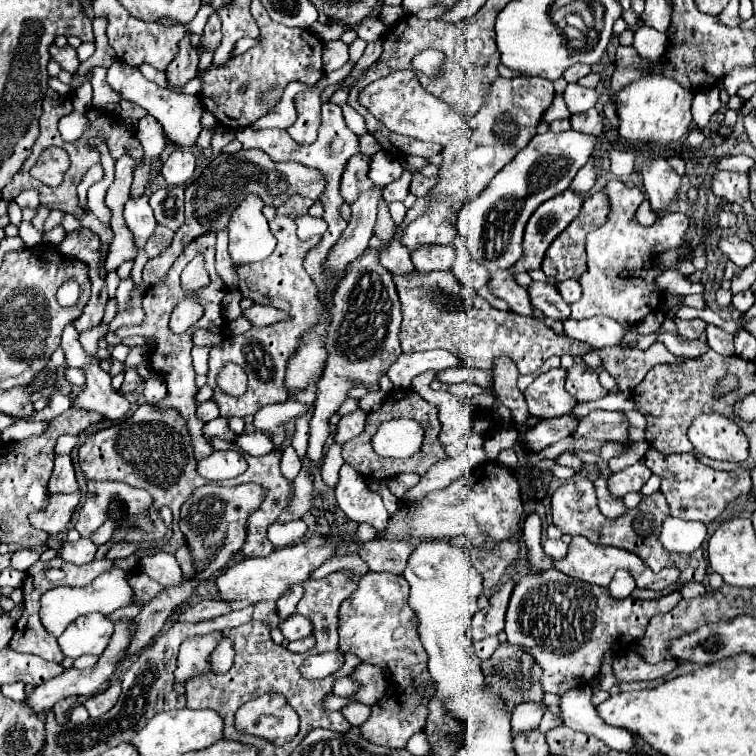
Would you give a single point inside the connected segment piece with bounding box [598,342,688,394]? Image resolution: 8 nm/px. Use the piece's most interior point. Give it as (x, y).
(628, 366)

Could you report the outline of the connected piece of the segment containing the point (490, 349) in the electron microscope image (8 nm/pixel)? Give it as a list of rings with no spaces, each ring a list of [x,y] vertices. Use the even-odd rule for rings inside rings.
[[[412,272],[408,276],[394,276],[394,282],[404,316],[400,324],[400,342],[404,354],[444,348],[458,356],[466,356],[468,364],[476,368],[490,368],[492,360],[504,354],[516,362],[520,372],[532,374],[550,356],[570,354],[578,358],[594,352],[594,348],[586,346],[584,342],[554,334],[552,328],[546,326],[540,318],[518,316],[514,312],[502,312],[492,308],[476,292],[464,292],[452,272]]]

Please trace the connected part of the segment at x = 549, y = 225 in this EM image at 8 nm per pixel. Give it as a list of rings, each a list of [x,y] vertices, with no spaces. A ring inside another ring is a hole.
[[[564,190],[562,194],[556,194],[554,198],[546,200],[542,206],[538,206],[538,210],[530,216],[530,222],[526,224],[526,232],[524,232],[524,244],[522,248],[526,250],[526,254],[522,254],[522,258],[510,268],[512,274],[518,272],[528,272],[528,270],[538,270],[540,262],[544,258],[544,252],[548,250],[548,246],[552,244],[552,240],[564,230],[568,228],[568,224],[578,216],[580,208],[584,202],[584,194],[574,192],[574,190]]]

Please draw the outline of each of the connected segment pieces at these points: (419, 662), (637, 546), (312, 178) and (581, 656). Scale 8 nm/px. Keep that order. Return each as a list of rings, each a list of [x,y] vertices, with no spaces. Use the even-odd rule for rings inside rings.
[[[368,572],[360,578],[358,590],[348,600],[344,600],[339,609],[339,650],[358,654],[358,658],[362,658],[364,662],[382,668],[386,678],[398,688],[398,694],[384,696],[380,702],[376,702],[372,706],[372,716],[360,726],[362,736],[368,742],[382,744],[386,748],[406,748],[408,738],[412,734],[424,730],[424,724],[428,718],[428,700],[434,694],[434,686],[430,684],[430,678],[426,674],[426,658],[428,656],[426,656],[426,652],[420,644],[418,632],[416,632],[418,618],[408,604],[408,592],[410,592],[408,582],[402,576],[388,574],[388,572]],[[418,688],[428,688],[428,692],[424,696],[420,696]]]
[[[576,478],[570,480],[568,484],[562,484],[554,494],[552,494],[552,518],[554,524],[570,536],[584,536],[594,544],[600,546],[616,546],[628,552],[638,554],[642,560],[648,560],[646,564],[652,568],[664,568],[664,566],[676,566],[680,570],[680,578],[676,584],[686,584],[690,580],[698,580],[702,582],[706,576],[706,560],[702,558],[702,548],[698,548],[692,554],[674,554],[664,550],[664,546],[660,546],[658,538],[660,538],[660,528],[662,522],[670,516],[670,508],[666,506],[666,498],[656,492],[648,498],[642,498],[642,502],[628,510],[626,514],[610,520],[606,516],[600,514],[598,504],[596,504],[596,494],[594,494],[594,486],[588,478]]]
[[[238,150],[236,154],[220,154],[216,160],[212,160],[204,172],[186,188],[186,222],[176,232],[170,248],[166,248],[160,256],[148,260],[148,264],[142,270],[142,278],[148,286],[162,280],[176,256],[196,238],[204,234],[218,234],[228,226],[230,214],[238,208],[238,202],[246,198],[248,194],[258,194],[266,206],[278,208],[282,206],[290,196],[302,194],[306,198],[318,200],[318,196],[324,190],[324,178],[318,170],[306,168],[298,162],[272,162],[262,150]]]
[[[558,570],[526,574],[514,586],[506,610],[506,636],[514,646],[522,646],[542,668],[542,690],[564,694],[572,688],[588,686],[600,672],[604,652],[620,652],[646,632],[652,616],[672,610],[682,596],[672,592],[654,600],[616,600],[608,588],[574,580]]]

